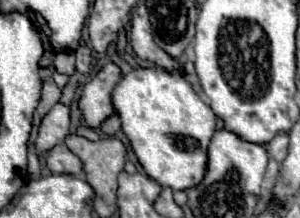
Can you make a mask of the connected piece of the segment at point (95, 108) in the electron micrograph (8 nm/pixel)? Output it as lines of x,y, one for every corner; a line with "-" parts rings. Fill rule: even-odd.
106,63
94,75
94,79
84,85
78,107
80,107
80,111
84,115
84,123
88,127
98,129
106,117
114,115
110,93
120,79
122,79
120,69
114,63

